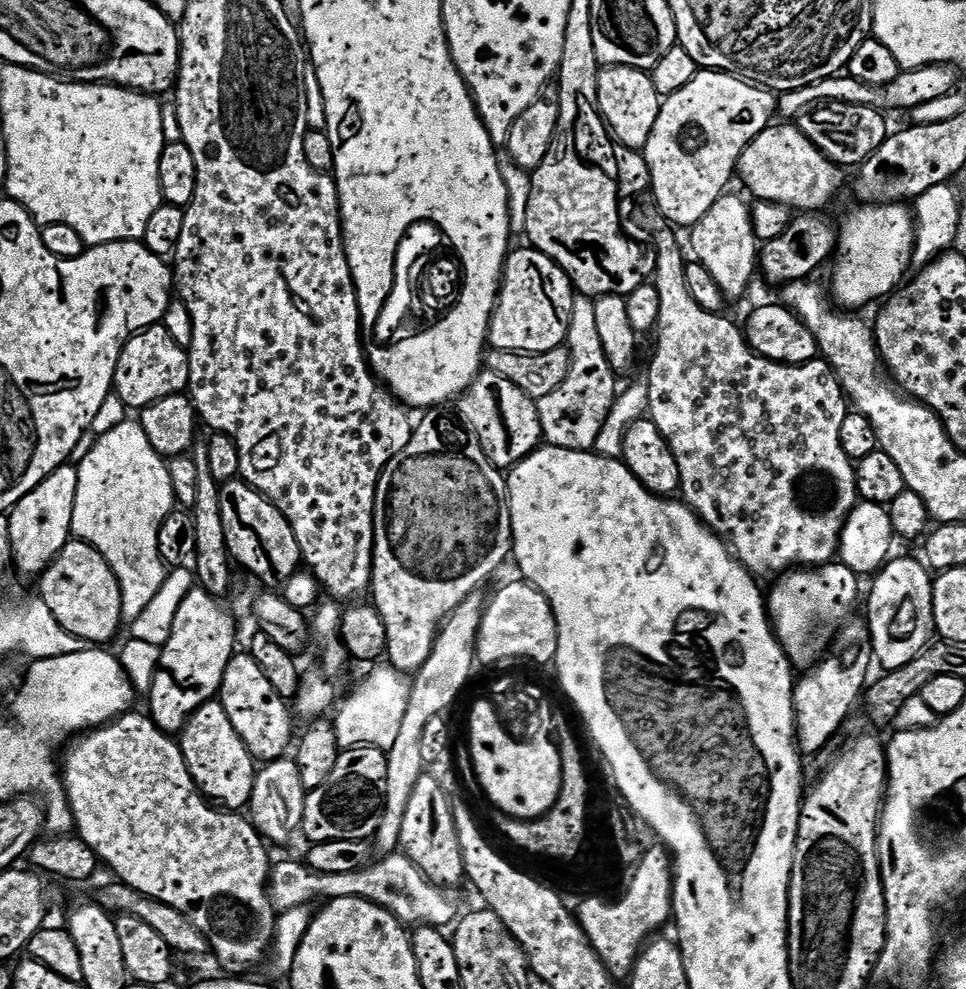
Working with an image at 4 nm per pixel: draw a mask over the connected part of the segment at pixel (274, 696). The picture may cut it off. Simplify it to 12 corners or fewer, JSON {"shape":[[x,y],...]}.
{"shape":[[250,654],[218,693],[253,760],[293,747],[289,701]]}

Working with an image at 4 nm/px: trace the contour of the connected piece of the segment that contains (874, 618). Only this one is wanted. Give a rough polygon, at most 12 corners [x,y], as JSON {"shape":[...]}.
{"shape":[[889,559],[868,596],[872,654],[893,672],[936,632],[934,576]]}

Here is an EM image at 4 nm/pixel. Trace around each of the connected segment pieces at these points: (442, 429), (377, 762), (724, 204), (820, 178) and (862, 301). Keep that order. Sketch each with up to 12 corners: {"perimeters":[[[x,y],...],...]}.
{"perimeters":[[[425,411],[374,502],[371,599],[415,674],[512,556],[508,482]],[[378,748],[341,751],[305,795],[312,844],[371,841],[384,813]],[[725,194],[692,225],[695,263],[725,301],[758,272],[749,201]],[[788,122],[748,143],[739,179],[756,200],[819,213],[841,165]],[[864,202],[839,221],[830,296],[860,310],[914,264],[904,202]]]}

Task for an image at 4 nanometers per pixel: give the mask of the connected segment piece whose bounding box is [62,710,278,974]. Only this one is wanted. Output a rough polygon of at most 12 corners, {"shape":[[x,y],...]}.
{"shape":[[129,710],[63,753],[75,835],[247,973],[266,841]]}

